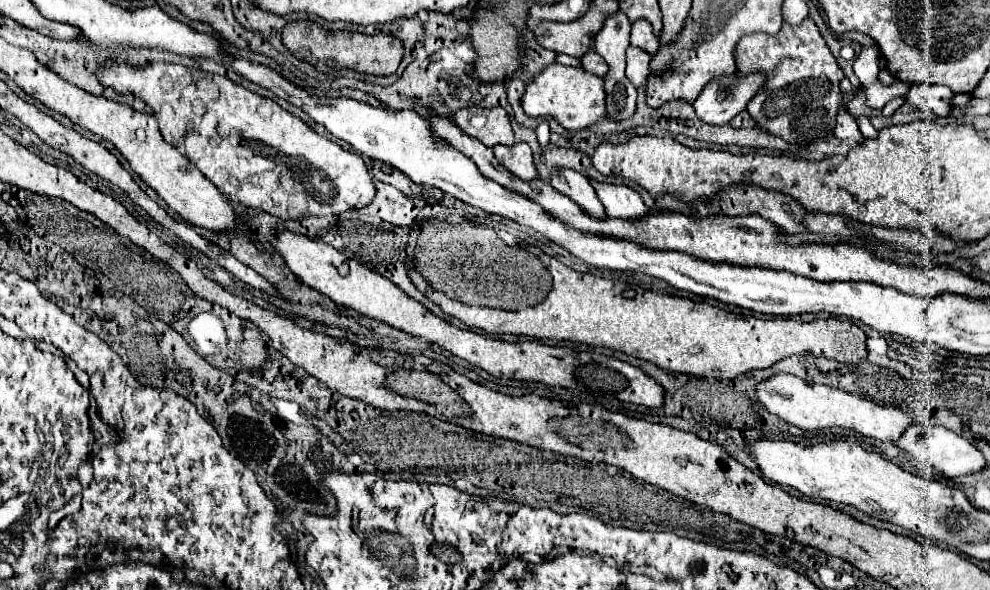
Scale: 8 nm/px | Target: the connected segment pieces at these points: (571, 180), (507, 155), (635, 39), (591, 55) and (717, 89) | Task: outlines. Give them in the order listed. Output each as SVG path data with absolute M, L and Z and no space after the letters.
M561 168L559 172L551 174L549 184L557 192L569 196L575 204L579 204L589 216L595 216L595 218L603 218L605 216L603 204L599 202L595 190L591 188L589 180L583 174L575 172L575 170L569 170L569 168Z
M517 142L511 148L509 146L495 146L493 148L495 158L499 158L499 164L503 164L507 170L511 170L521 180L537 180L541 178L535 164L529 144Z
M635 20L633 28L631 28L631 44L639 46L643 50L647 50L649 54L657 54L659 50L659 40L653 34L651 24L647 24L647 20Z
M589 50L583 58L581 58L581 68L585 68L587 72L593 72L597 76L605 76L607 74L607 62L603 60L603 56L599 56L595 50Z
M735 72L731 76L719 76L719 80L711 80L711 84L703 88L693 108L707 124L729 124L731 118L747 110L747 100L755 96L761 84L763 76L759 76L759 72L755 72L755 76L735 76Z

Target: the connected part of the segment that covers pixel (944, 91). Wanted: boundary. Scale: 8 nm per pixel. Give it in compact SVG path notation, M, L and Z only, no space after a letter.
M913 84L907 92L907 102L925 110L933 112L937 116L949 116L953 110L953 92L947 86L935 86L935 84Z

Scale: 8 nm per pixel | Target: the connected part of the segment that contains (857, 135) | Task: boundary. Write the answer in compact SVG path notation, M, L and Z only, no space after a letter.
M839 108L837 112L837 124L835 124L835 136L837 138L847 138L847 140L855 140L855 142L863 142L863 136L857 128L855 118L847 112L847 108Z

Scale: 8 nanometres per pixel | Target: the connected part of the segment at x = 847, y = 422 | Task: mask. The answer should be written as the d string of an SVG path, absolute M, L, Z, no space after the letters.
M785 372L763 380L759 386L755 386L755 394L757 394L757 404L761 404L769 414L803 430L841 426L841 428L861 432L863 436L871 436L887 442L887 440L897 440L903 434L903 430L915 422L913 416L905 414L899 408L893 408L893 406L883 408L855 394L849 394L831 386L813 384L797 378L795 374L785 374Z

